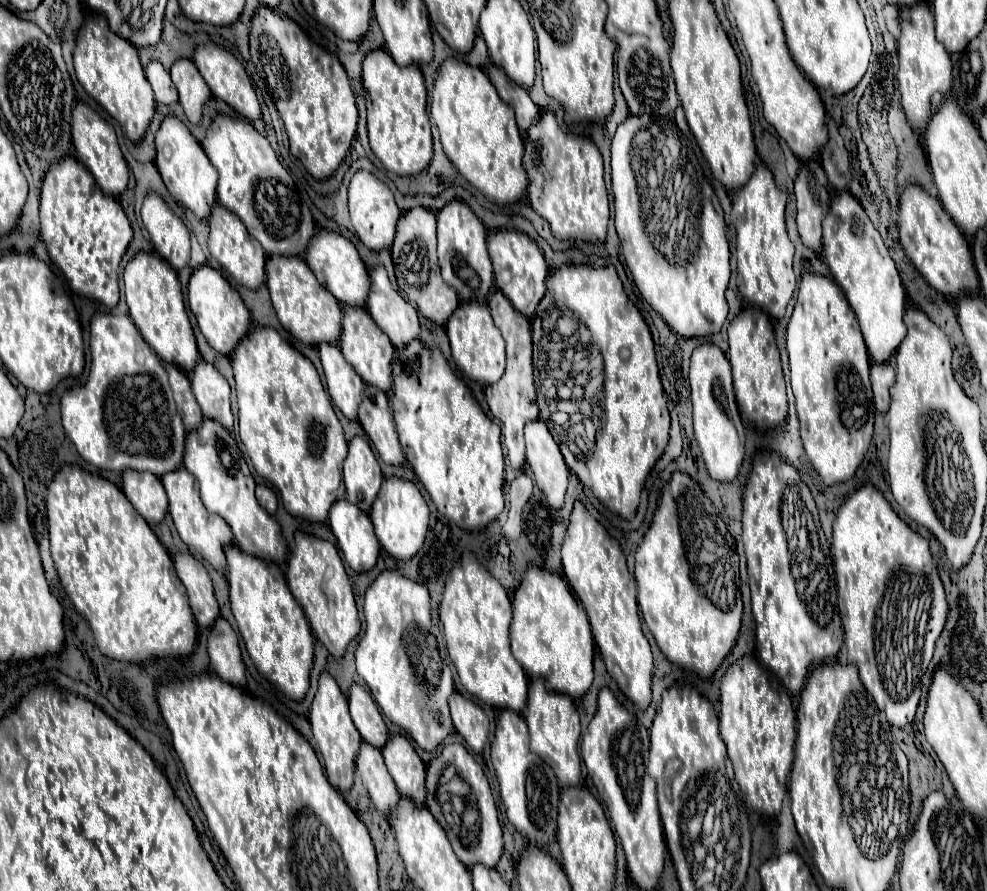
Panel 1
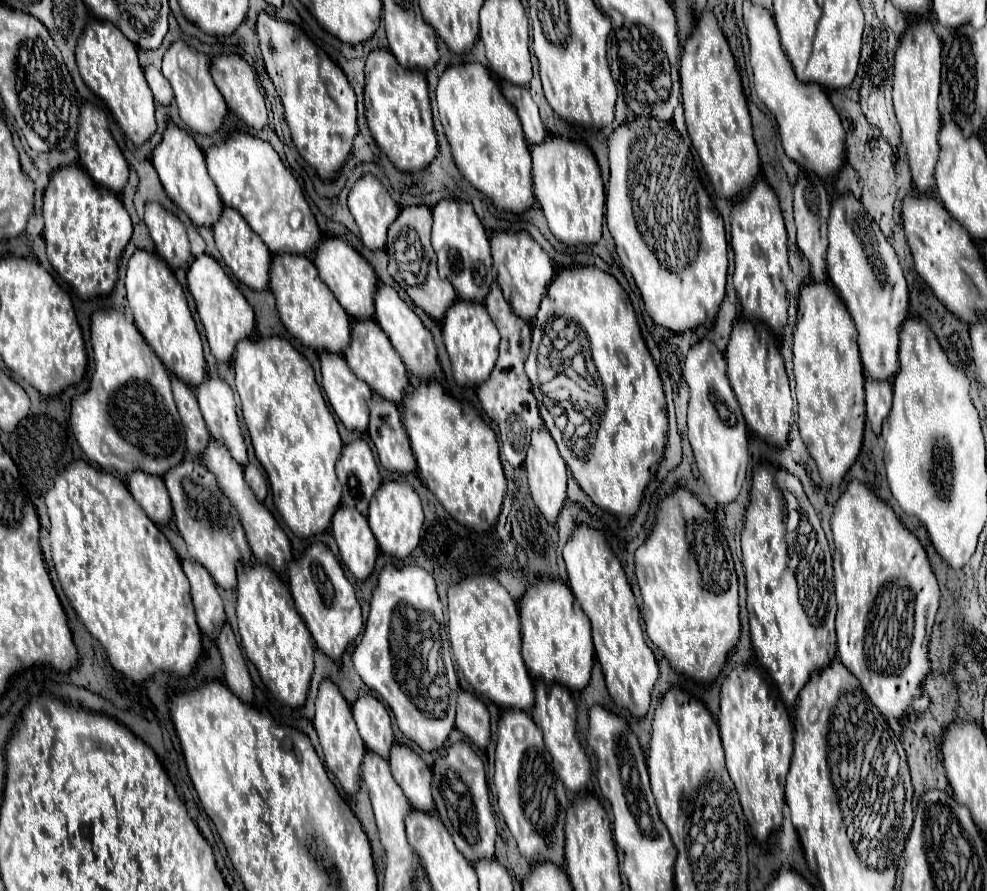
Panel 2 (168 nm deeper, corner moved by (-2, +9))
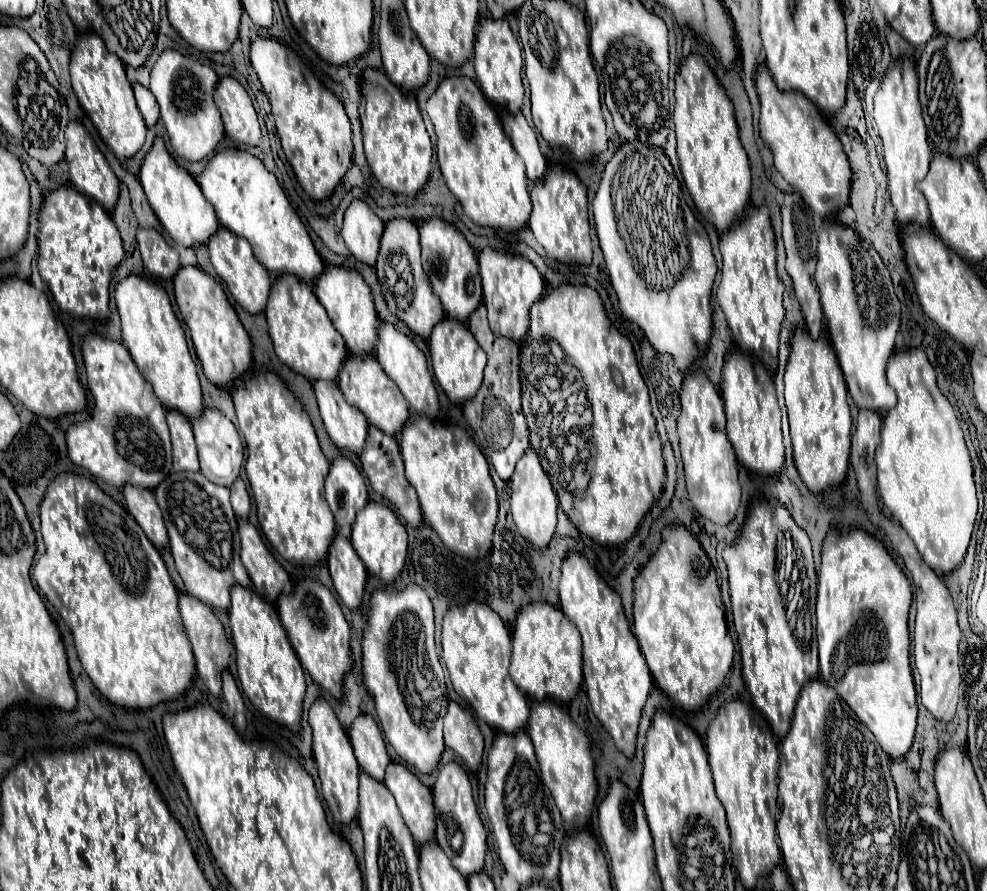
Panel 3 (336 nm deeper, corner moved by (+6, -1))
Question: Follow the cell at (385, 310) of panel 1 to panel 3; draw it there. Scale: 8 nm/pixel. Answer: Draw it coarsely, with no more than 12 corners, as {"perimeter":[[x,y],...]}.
{"perimeter":[[381,321],[375,357],[413,415],[437,417],[425,353]]}

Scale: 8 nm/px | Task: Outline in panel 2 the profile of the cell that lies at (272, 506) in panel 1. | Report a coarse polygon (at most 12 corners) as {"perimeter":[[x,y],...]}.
{"perimeter":[[251,463],[245,467],[245,481],[259,501],[267,495],[263,473]]}

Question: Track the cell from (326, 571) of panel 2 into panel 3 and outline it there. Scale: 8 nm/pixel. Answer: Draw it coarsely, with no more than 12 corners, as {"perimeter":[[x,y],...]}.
{"perimeter":[[301,579],[277,599],[303,669],[341,697],[351,629],[333,593]]}

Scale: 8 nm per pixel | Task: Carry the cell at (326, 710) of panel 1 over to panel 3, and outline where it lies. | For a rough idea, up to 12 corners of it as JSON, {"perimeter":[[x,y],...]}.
{"perimeter":[[311,705],[313,759],[337,823],[357,815],[359,763],[331,705]]}

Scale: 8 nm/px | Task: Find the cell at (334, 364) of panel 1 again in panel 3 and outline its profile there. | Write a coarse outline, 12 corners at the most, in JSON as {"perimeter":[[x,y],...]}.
{"perimeter":[[337,381],[313,389],[331,441],[359,453],[369,429]]}

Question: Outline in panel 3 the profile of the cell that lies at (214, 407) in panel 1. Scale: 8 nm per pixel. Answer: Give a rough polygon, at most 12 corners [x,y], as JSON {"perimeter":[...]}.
{"perimeter":[[205,409],[191,421],[201,473],[229,487],[243,465],[237,427]]}

